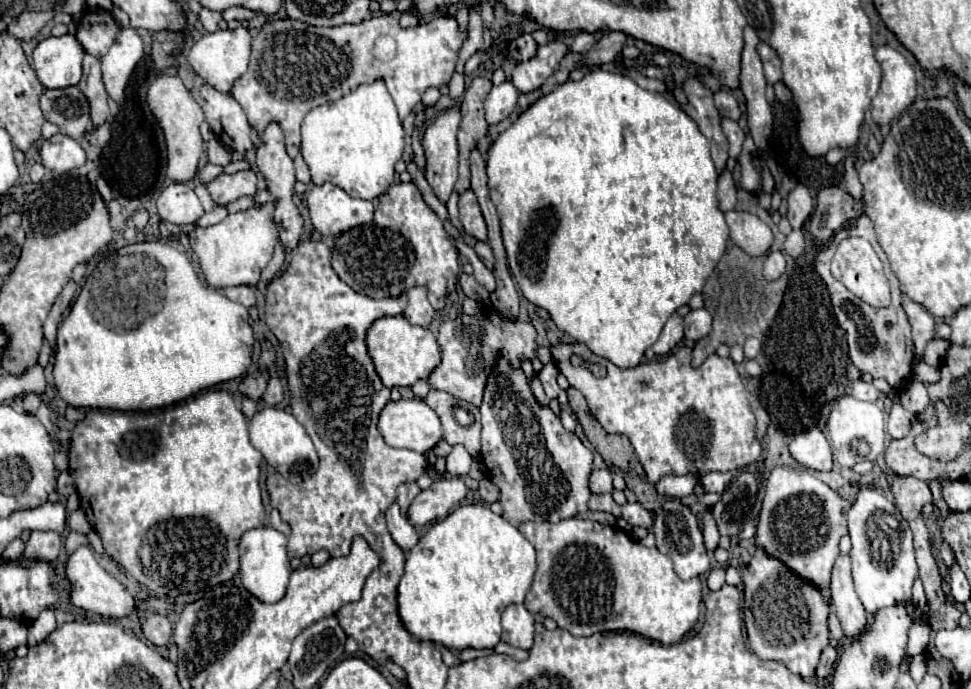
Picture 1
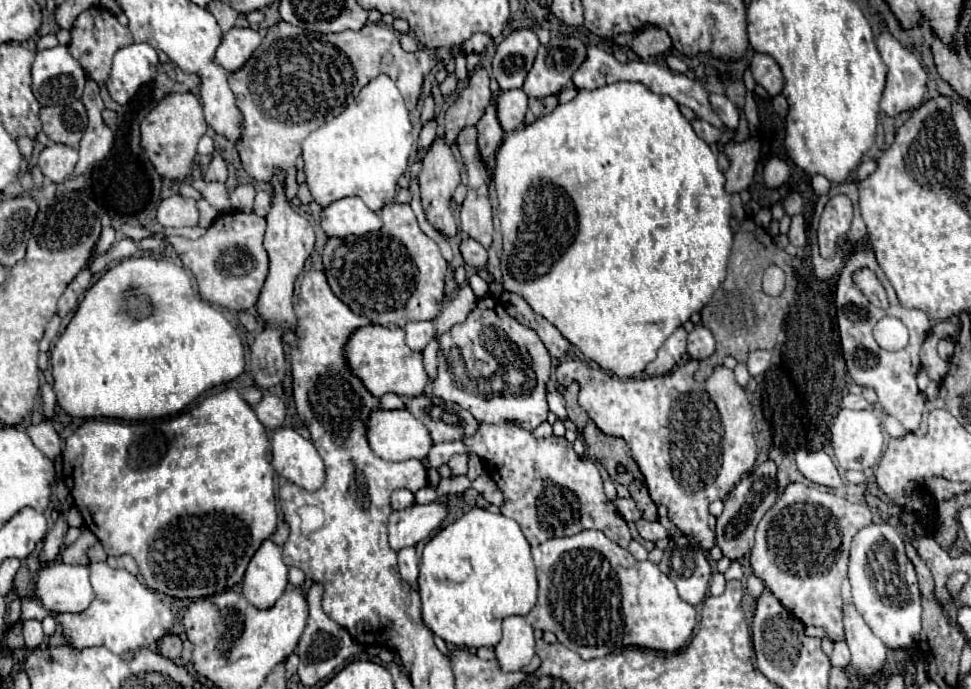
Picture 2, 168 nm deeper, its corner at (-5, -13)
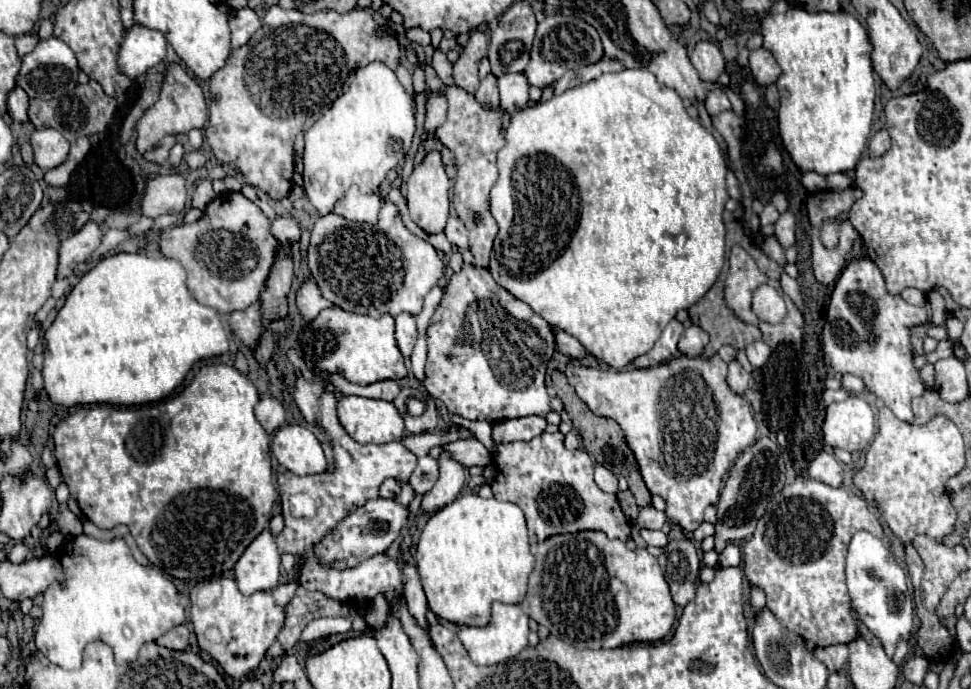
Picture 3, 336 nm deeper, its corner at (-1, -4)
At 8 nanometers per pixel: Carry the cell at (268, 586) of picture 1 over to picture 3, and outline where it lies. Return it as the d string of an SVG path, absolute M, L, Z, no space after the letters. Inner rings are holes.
M263 529L259 537L243 551L243 557L235 563L235 579L243 595L255 591L275 589L279 583L281 557L275 547L275 539L269 529Z

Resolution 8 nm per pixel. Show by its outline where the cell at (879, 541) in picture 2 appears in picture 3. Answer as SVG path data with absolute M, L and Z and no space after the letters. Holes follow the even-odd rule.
M867 531L853 535L847 555L847 585L859 619L881 641L885 653L893 657L899 641L909 641L913 635L913 603L907 593L905 573L889 551L885 539L871 537Z

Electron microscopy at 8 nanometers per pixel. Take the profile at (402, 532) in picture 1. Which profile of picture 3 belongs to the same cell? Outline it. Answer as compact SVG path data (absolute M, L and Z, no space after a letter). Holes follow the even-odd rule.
M403 563L401 567L403 571L403 585L405 585L405 601L407 601L407 609L411 613L411 617L417 621L419 627L423 627L425 631L429 631L429 623L427 623L427 599L423 593L423 587L419 583L419 575L417 569L413 565Z

